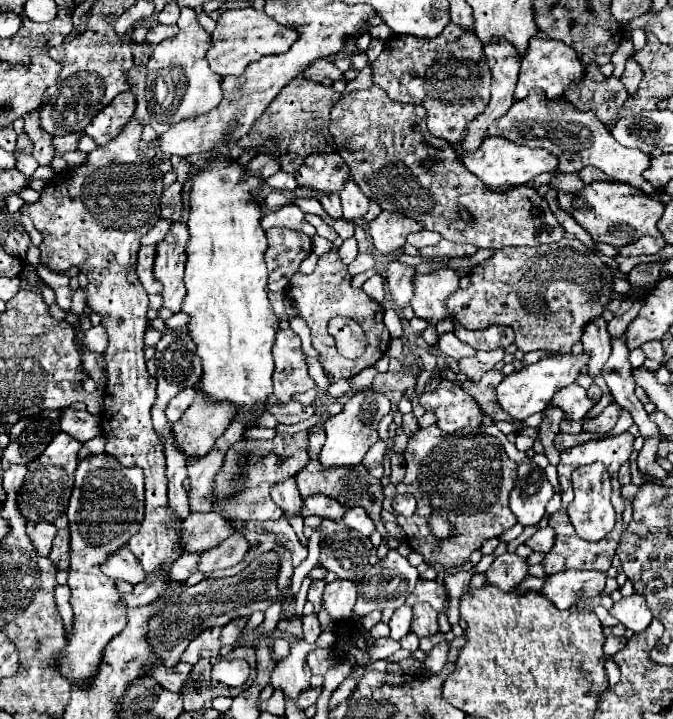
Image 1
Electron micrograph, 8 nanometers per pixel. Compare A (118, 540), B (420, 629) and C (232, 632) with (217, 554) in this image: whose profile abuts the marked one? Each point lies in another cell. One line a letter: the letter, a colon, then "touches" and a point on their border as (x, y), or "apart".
A: apart
B: apart
C: apart

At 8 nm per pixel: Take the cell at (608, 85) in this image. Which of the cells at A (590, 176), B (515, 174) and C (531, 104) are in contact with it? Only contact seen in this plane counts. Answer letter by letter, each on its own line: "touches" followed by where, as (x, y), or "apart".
A: apart
B: apart
C: touches (586, 110)

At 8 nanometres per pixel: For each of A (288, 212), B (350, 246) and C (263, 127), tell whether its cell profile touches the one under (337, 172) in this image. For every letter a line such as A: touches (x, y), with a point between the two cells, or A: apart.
A: apart
B: apart
C: touches (313, 153)

